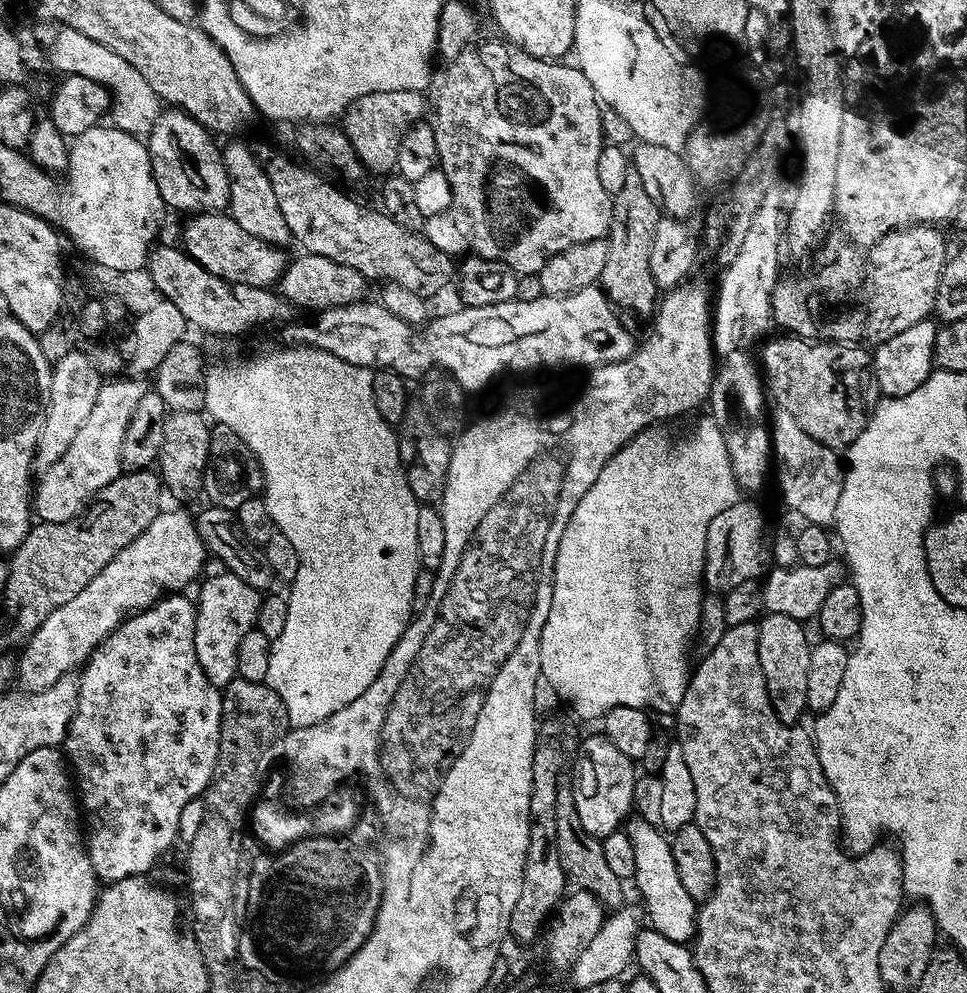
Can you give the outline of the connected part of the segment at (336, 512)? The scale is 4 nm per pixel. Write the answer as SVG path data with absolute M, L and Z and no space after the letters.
M279 347L273 352L252 356L237 368L232 364L209 367L204 408L216 424L225 424L227 428L234 430L234 434L238 434L238 438L242 438L242 442L246 442L246 446L250 446L250 450L256 455L260 473L264 475L262 499L266 510L270 512L275 531L286 534L286 538L290 538L290 546L294 546L298 554L298 574L294 574L289 587L292 589L286 592L286 626L283 627L282 634L278 634L278 638L272 641L270 670L266 683L278 694L278 698L282 698L289 725L292 728L305 728L330 718L330 714L342 710L342 706L350 706L354 698L362 698L362 694L366 694L370 687L370 682L374 682L382 666L386 666L390 650L394 650L398 638L402 638L402 634L408 629L408 623L414 615L414 582L416 575L422 570L418 554L418 510L421 505L414 498L414 494L410 494L410 486L406 486L397 429L388 424L386 418L378 414L378 406L374 406L373 369L342 362L342 358L334 358L334 354L326 354L321 348Z

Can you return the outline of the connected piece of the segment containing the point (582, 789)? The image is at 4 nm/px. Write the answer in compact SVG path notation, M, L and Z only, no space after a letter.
M602 734L588 736L576 752L576 780L574 802L578 806L578 818L590 834L601 838L619 829L633 811L634 786L638 777L637 765L614 742Z

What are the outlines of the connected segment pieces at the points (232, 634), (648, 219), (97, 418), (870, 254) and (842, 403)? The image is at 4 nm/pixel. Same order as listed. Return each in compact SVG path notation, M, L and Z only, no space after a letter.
M220 570L217 576L203 581L195 602L194 654L198 654L202 674L218 689L222 690L230 681L237 679L238 645L248 632L255 629L261 599L257 589L246 586L242 578L227 570Z
M628 167L626 183L612 197L612 229L606 237L606 266L602 266L598 281L605 296L625 313L651 317L658 307L658 289L654 274L650 274L650 250L654 250L654 230L658 230L661 219L660 207L650 199L650 194L646 194L638 170Z
M112 378L109 382L101 383L98 390L98 402L94 402L94 410L90 410L90 418L86 418L85 424L82 426L82 430L78 430L78 434L74 434L74 442L70 442L70 447L66 450L66 454L62 454L62 458L58 458L58 462L54 462L50 467L43 469L39 473L38 479L34 484L34 512L37 517L43 522L66 522L70 518L74 518L83 510L88 507L89 500L93 496L98 494L98 490L102 490L110 482L114 482L114 478L121 475L122 469L120 467L120 455L122 454L122 438L126 435L126 426L130 426L130 417L134 414L134 410L138 406L138 402L142 399L142 394L146 390L146 384L143 379L140 378L125 378L126 380L116 380L120 378Z
M930 224L895 228L867 249L866 284L872 287L872 301L866 304L867 339L889 340L935 313L936 291L950 255L950 247L940 230Z
M791 334L776 335L780 336L773 340L765 339L758 352L758 363L771 399L773 396L778 407L791 414L798 426L802 426L802 430L806 430L806 434L810 434L810 438L818 441L823 448L847 449L858 434L862 434L868 422L866 408L864 412L864 371L867 373L870 368L869 349L867 352L864 348L856 348L860 346L852 342L813 342Z

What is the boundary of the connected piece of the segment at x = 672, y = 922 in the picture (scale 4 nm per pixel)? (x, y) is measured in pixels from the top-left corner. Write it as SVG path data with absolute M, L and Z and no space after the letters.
M641 818L629 819L626 831L637 855L634 884L644 898L642 908L646 913L647 923L658 934L666 934L666 938L679 944L688 944L696 935L698 901L689 894L686 886L682 886L680 866L676 862L676 853L672 850L669 837L664 837L665 833L657 825Z

